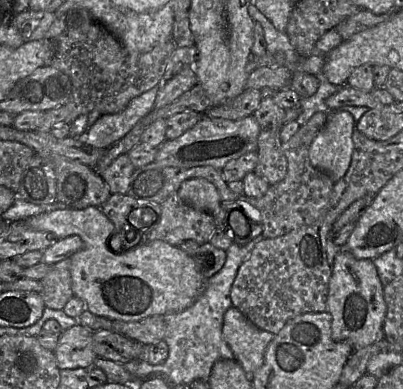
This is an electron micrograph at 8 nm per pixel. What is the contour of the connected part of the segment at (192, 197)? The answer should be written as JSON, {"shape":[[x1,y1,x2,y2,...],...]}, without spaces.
{"shape":[[204,178,185,180,177,193,186,204,213,216,219,211,222,202,216,186]]}

